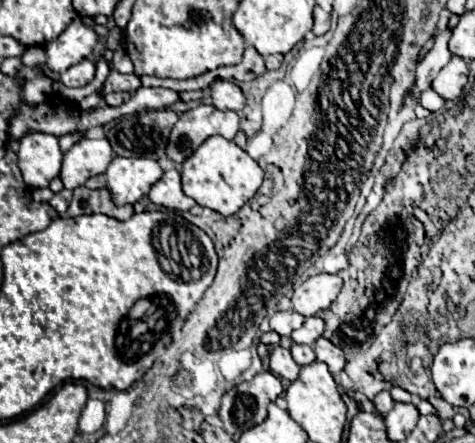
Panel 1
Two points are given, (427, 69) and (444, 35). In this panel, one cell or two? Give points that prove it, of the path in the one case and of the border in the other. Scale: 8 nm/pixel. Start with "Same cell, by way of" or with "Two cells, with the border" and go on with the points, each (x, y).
Same cell, by way of (440, 52)

